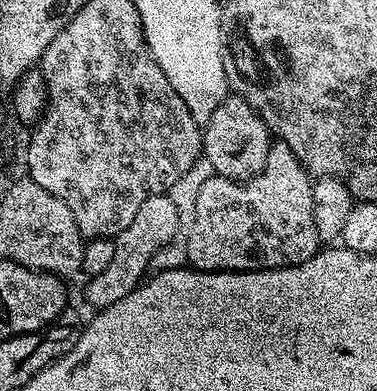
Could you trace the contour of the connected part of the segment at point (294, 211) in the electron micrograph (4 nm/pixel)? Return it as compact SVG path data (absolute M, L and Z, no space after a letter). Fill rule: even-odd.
M280 145L277 151L268 151L266 155L267 162L250 179L237 181L234 179L223 179L218 174L213 174L211 179L205 181L203 185L195 192L192 200L192 224L188 227L188 253L186 249L186 259L189 264L197 271L270 271L281 267L296 267L299 263L306 262L313 255L317 254L318 236L314 217L312 216L312 185L310 178L304 166L300 164L295 153L290 148Z

